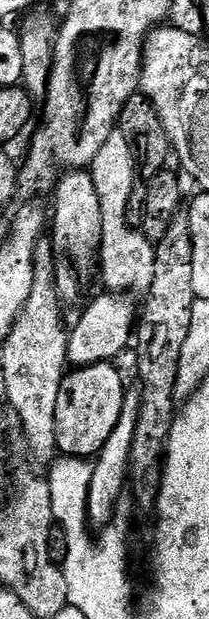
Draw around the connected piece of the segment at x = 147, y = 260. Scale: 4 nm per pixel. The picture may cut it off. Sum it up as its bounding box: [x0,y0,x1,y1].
[88,132,155,295]

